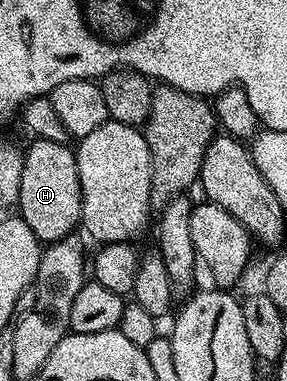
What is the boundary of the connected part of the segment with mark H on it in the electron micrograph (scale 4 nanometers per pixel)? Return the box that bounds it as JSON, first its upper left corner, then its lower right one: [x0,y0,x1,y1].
[18,139,82,243]

